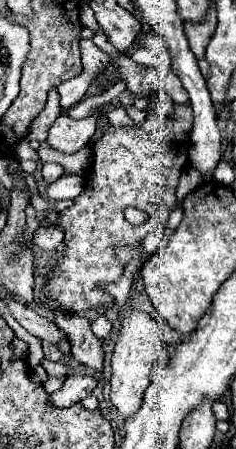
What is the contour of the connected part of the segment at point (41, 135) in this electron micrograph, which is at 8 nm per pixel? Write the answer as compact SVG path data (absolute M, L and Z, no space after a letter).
M51 89L51 95L49 95L49 101L47 101L47 107L43 109L39 116L37 116L29 129L27 129L27 135L25 139L31 141L31 139L37 139L37 141L45 141L47 139L47 131L51 127L51 123L57 119L57 115L61 113L61 105L59 105L59 93L57 89Z

